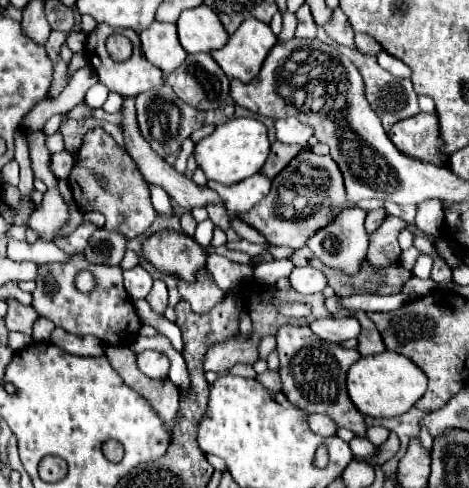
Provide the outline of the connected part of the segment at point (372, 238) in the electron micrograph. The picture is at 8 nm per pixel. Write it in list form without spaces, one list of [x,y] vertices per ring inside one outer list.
[[[387,215],[383,225],[369,235],[369,253],[367,261],[375,269],[383,269],[389,265],[395,265],[399,261],[401,249],[397,243],[397,235],[401,229],[407,227],[407,221]]]

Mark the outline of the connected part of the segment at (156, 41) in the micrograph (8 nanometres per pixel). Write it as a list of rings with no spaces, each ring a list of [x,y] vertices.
[[[153,21],[139,37],[147,61],[159,67],[165,75],[173,73],[187,59],[185,49],[181,49],[181,43],[177,41],[177,29],[171,23]]]

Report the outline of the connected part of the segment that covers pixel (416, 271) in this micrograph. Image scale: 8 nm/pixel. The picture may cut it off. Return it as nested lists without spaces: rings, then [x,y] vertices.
[[[420,255],[415,263],[412,274],[421,279],[429,279],[433,266],[433,258],[428,255]]]

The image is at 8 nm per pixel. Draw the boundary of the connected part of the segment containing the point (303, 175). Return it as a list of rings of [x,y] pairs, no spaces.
[[[303,147],[299,155],[293,157],[293,161],[273,179],[269,195],[241,219],[255,227],[267,239],[267,243],[299,249],[305,247],[319,229],[331,225],[345,209],[345,203],[347,193],[337,163],[331,159],[331,155],[315,155]]]

